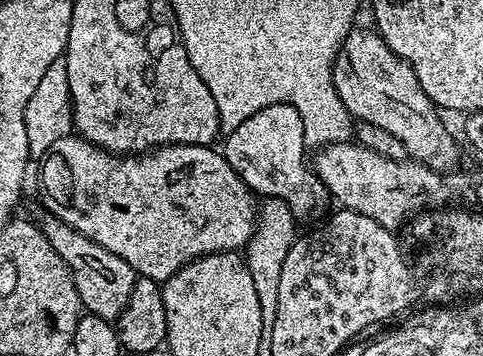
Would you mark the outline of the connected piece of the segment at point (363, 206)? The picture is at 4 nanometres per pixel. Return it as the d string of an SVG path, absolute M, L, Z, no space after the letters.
M347 142L345 144L328 144L317 153L312 168L322 180L331 197L343 209L359 212L380 226L398 230L402 223L411 219L406 212L406 202L420 200L422 194L428 194L438 188L438 180L443 173L434 172L427 164L420 164L411 158L393 160L384 158L376 150L368 150L363 144Z

